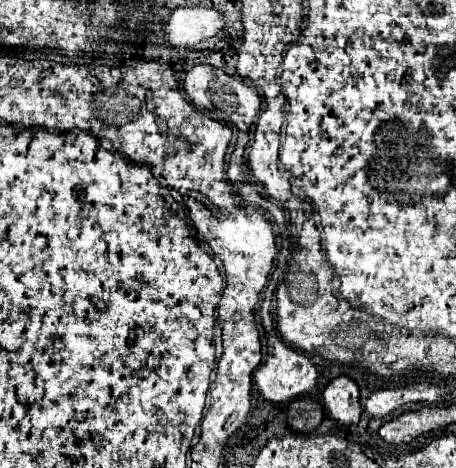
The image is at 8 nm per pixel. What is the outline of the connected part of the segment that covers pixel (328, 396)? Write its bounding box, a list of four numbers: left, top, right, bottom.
[322,376,362,426]

